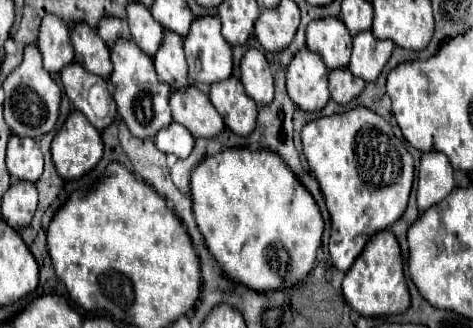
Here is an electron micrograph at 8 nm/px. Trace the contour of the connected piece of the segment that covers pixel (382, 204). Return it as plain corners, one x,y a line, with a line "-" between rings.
354,106
348,112
332,114
328,118
318,118
308,122
302,128
302,146
304,156
312,174
316,176
320,190
324,194
330,218
332,218
332,236
330,236
330,260
334,268
346,272
354,260
364,250
366,242
378,232
394,224
406,210
408,196
414,182
414,162
404,144
396,138
392,126
372,112
366,106

